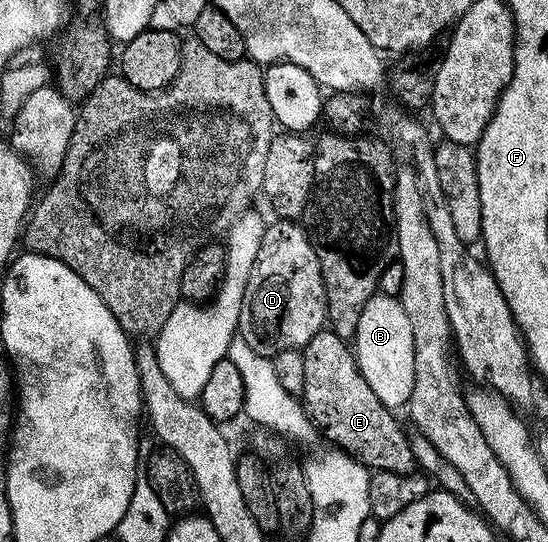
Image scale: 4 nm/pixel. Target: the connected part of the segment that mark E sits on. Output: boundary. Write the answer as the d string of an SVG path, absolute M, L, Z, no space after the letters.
M323 331L312 335L300 350L304 361L304 387L300 396L310 424L348 456L371 471L413 473L416 469L411 438L402 434L395 414L368 387L347 340Z

